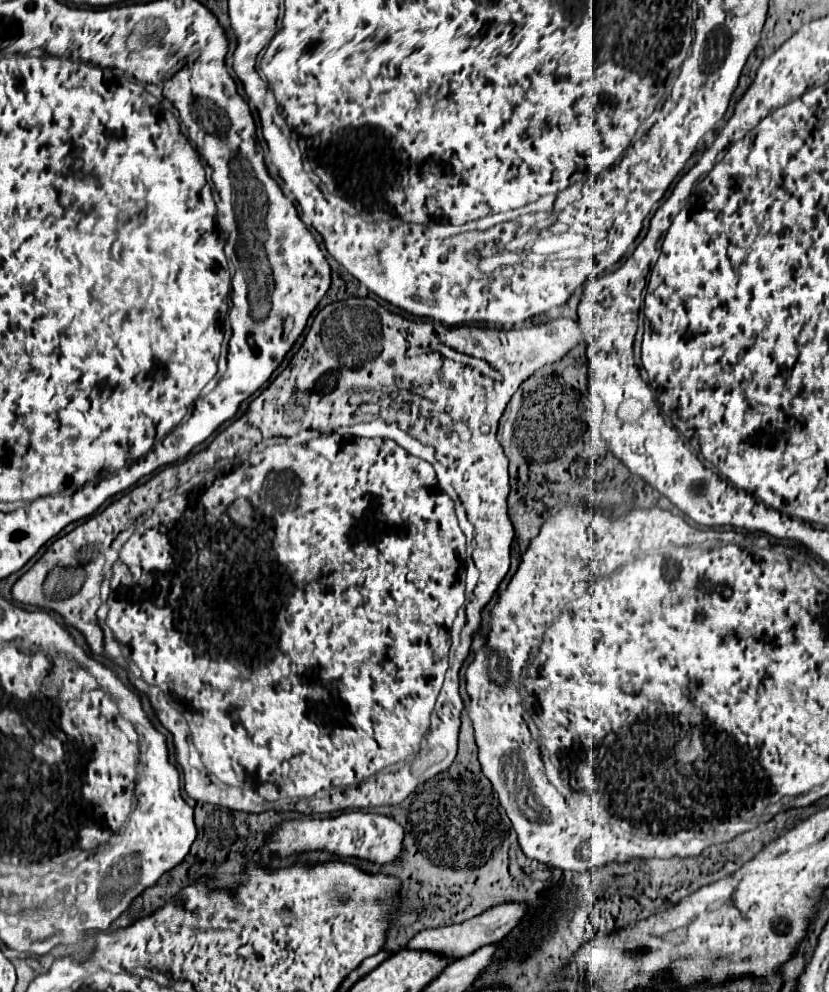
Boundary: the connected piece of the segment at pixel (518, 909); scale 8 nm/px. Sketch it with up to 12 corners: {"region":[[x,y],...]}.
{"region":[[500,904],[454,926],[422,930],[408,948],[452,958],[500,942],[528,904]]}

